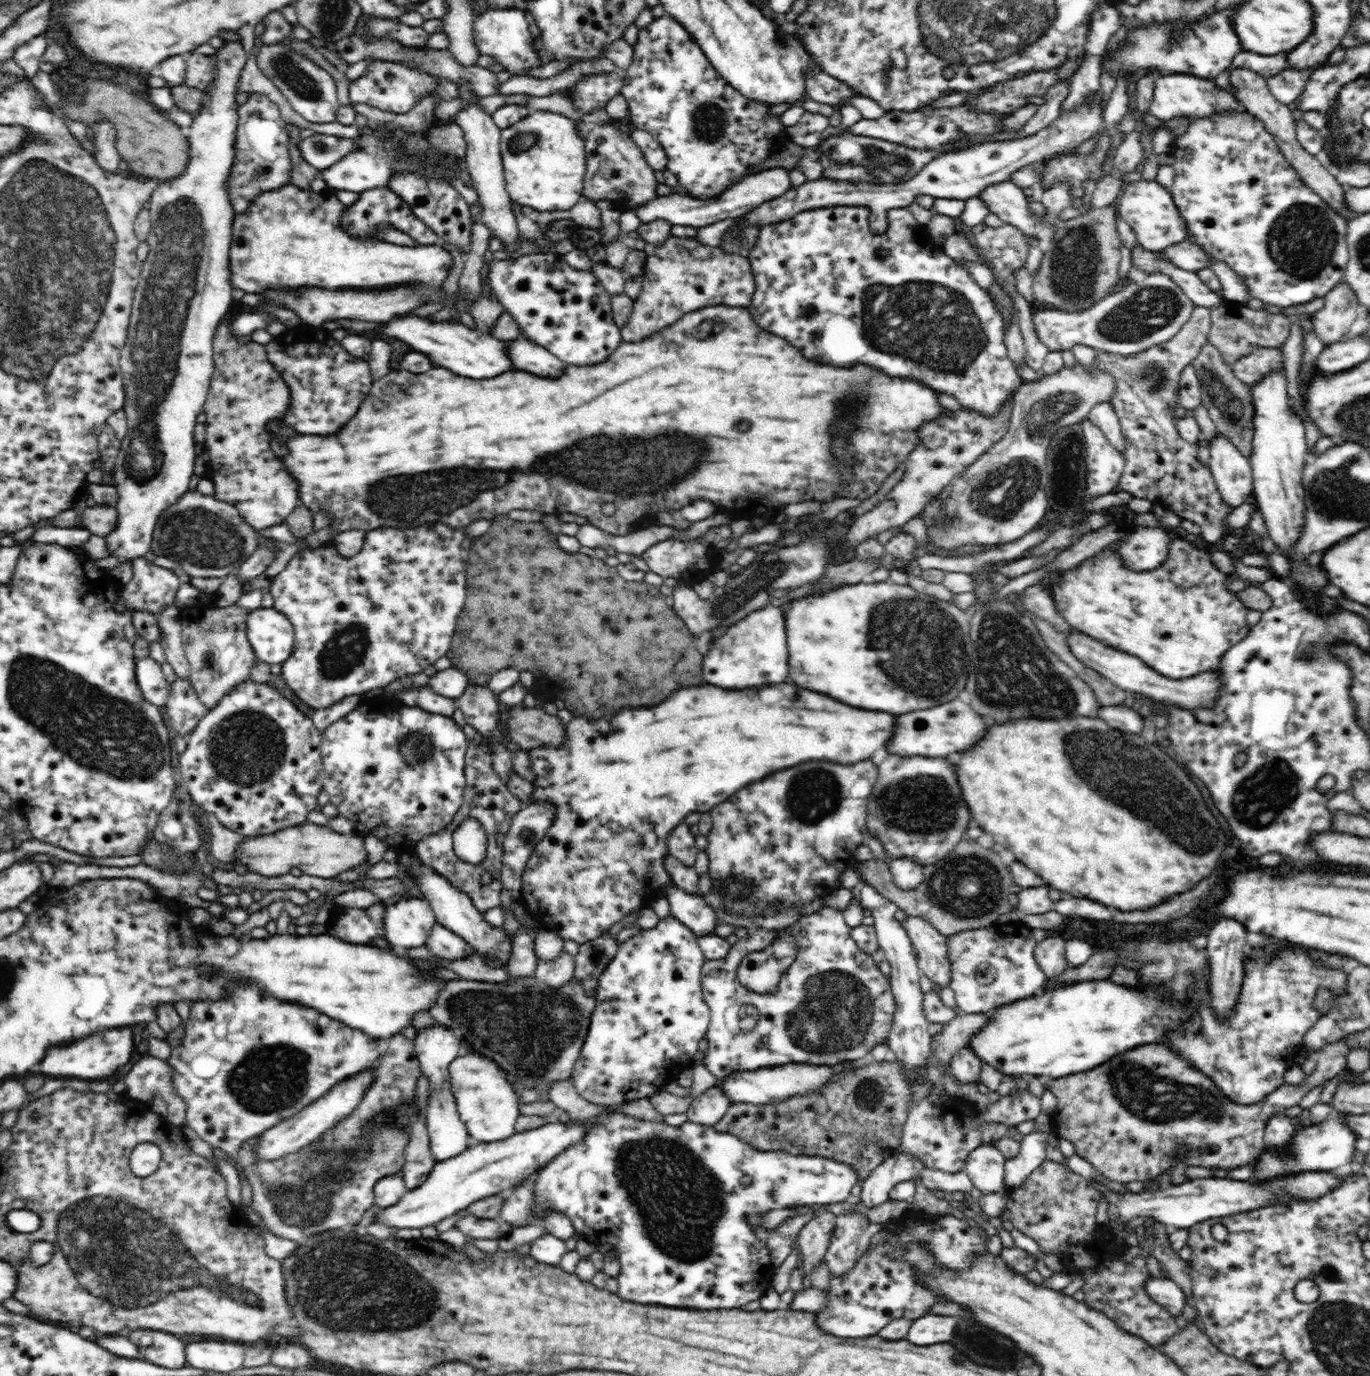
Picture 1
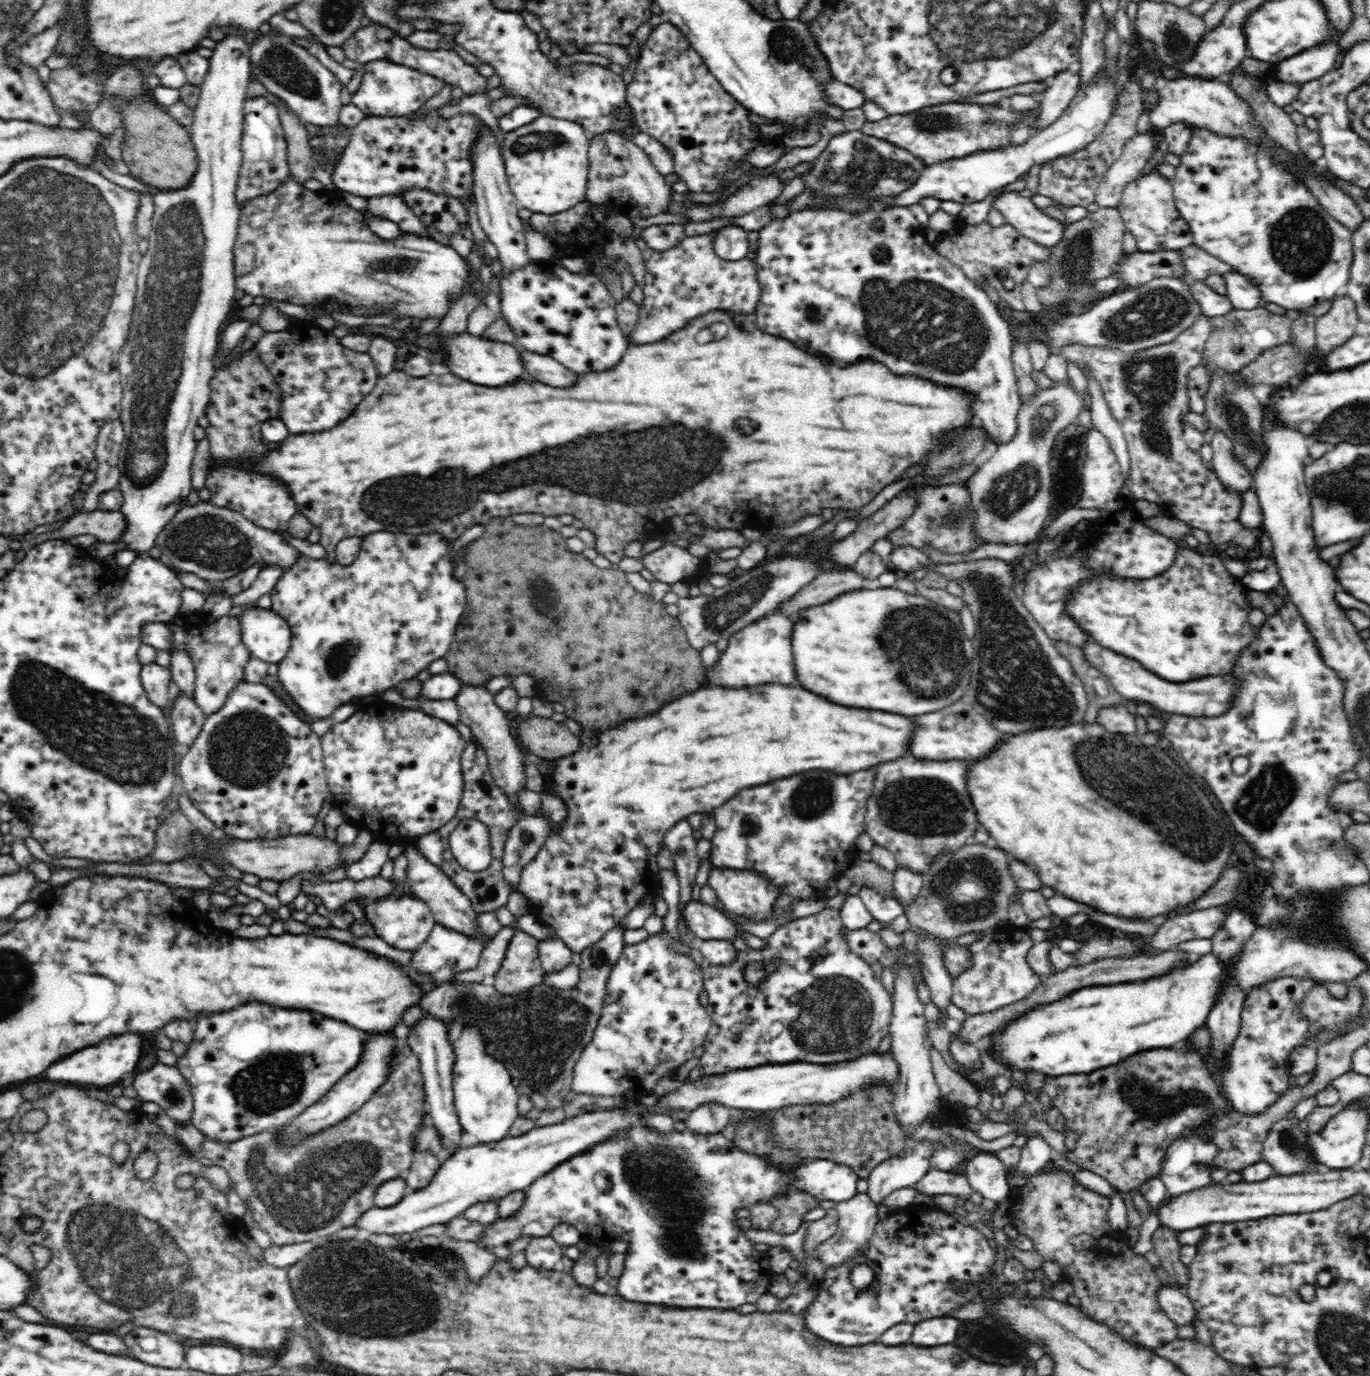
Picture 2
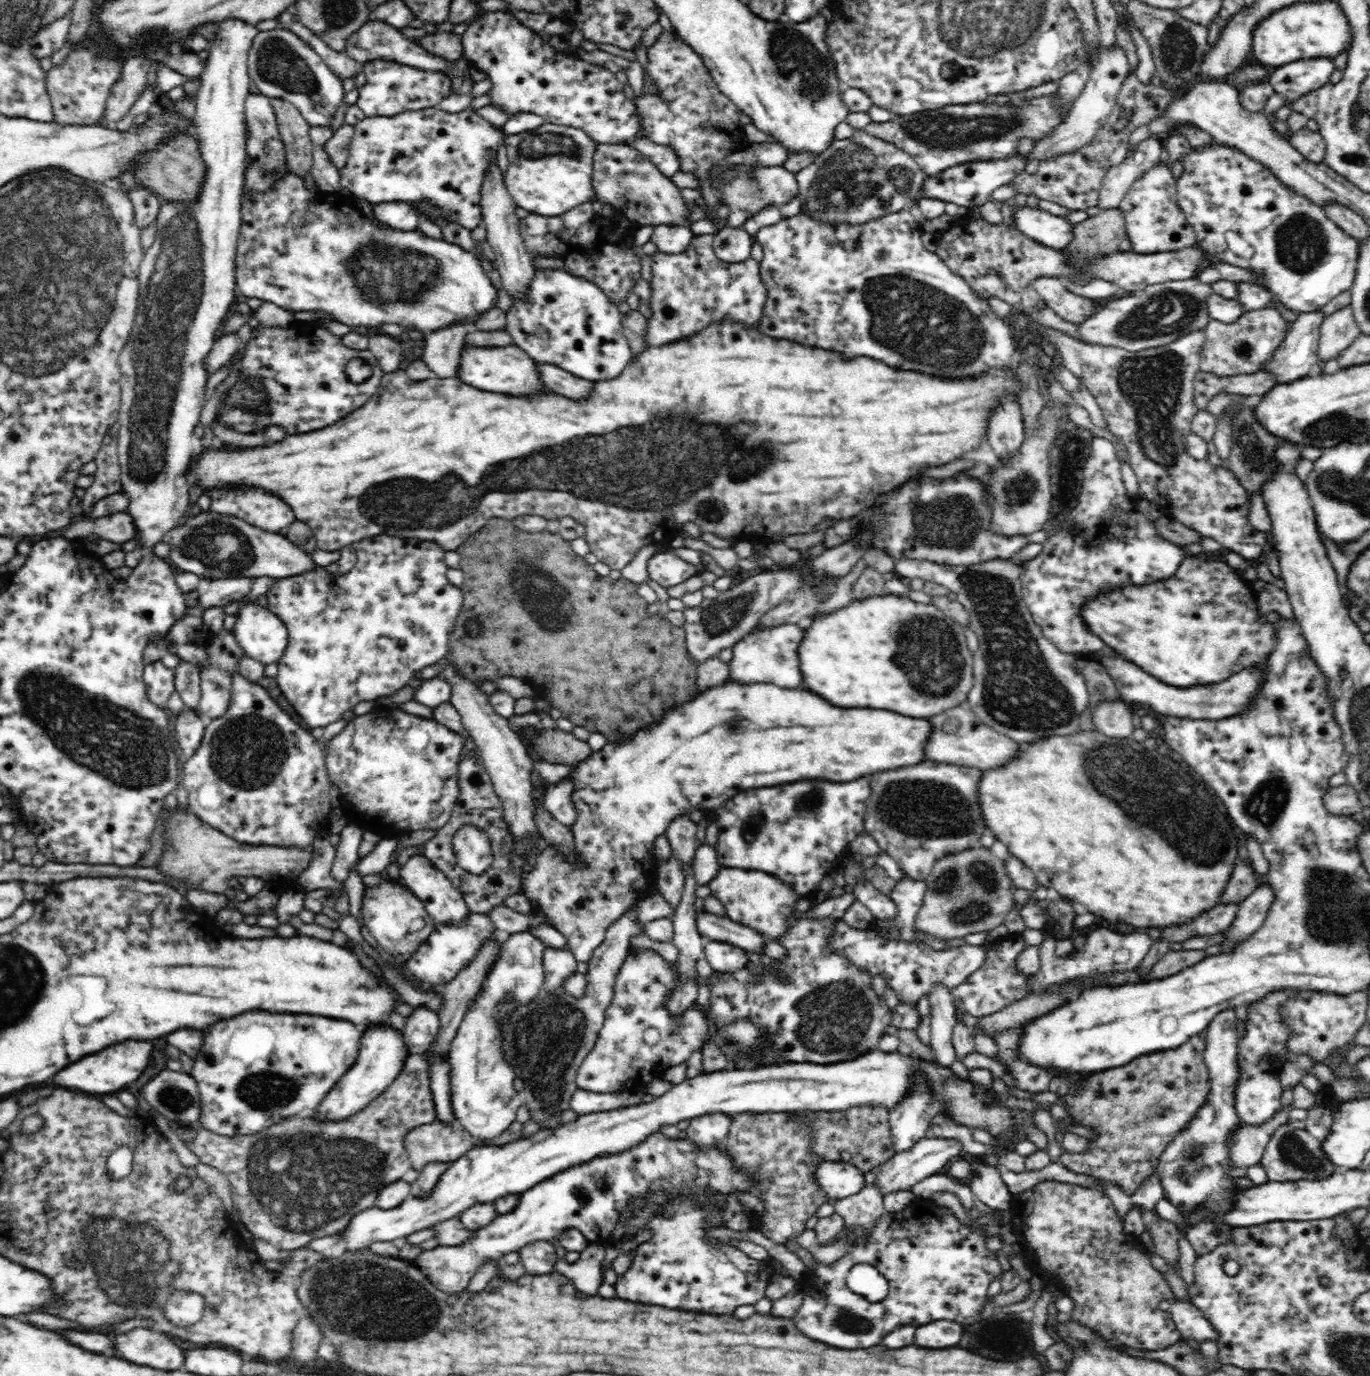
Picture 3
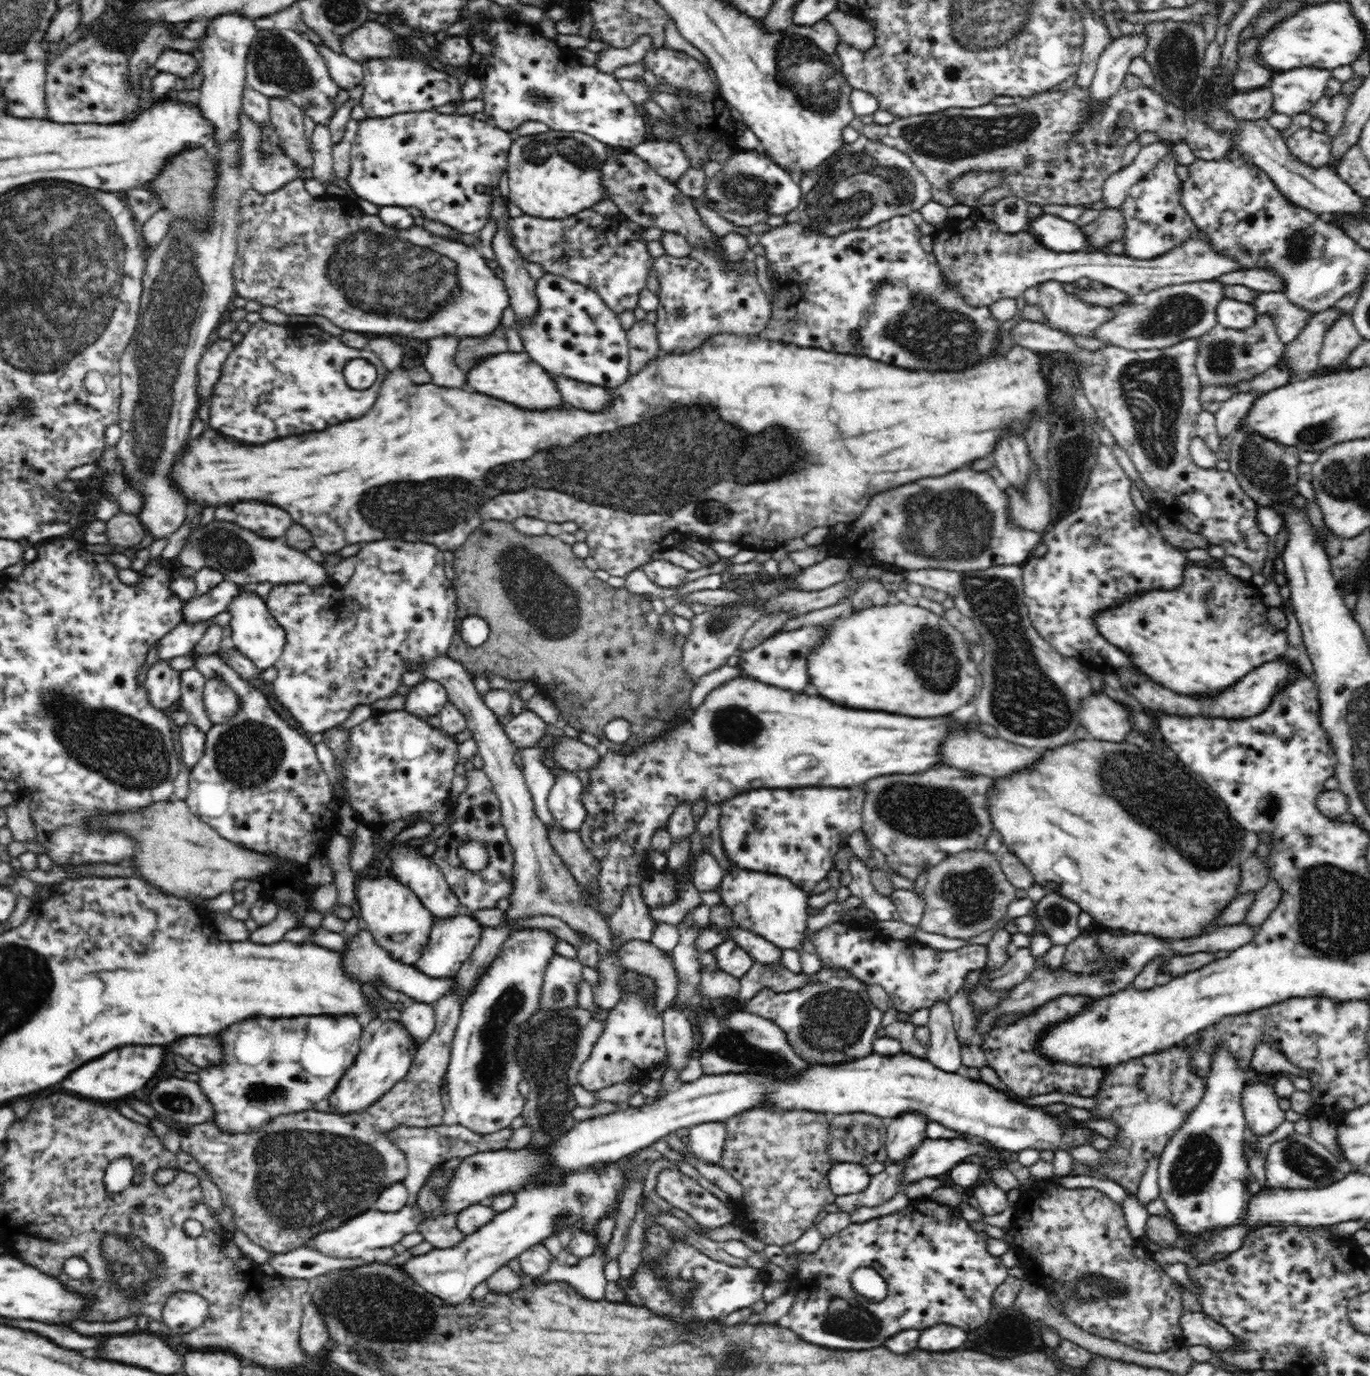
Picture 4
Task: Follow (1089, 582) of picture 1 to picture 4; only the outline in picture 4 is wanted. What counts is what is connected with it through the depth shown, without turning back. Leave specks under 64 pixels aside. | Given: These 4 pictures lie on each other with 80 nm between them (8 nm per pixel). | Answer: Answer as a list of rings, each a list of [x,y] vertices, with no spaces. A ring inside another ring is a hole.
[[[1188,562],[1178,588],[1134,594],[1120,602],[1120,606],[1100,610],[1094,621],[1100,634],[1120,647],[1141,673],[1158,685],[1184,697],[1212,697],[1236,685],[1252,670],[1287,654],[1286,631],[1269,622],[1268,609],[1262,601],[1262,593],[1251,583],[1234,577],[1225,568],[1208,569]]]

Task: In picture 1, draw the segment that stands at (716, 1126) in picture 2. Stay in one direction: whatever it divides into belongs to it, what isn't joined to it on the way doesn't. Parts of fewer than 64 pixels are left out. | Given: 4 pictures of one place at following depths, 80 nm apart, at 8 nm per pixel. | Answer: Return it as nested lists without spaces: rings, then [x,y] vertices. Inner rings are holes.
[[[721,1080],[692,1100],[686,1110],[687,1120],[704,1126],[714,1126],[726,1114],[731,1102],[721,1089]]]

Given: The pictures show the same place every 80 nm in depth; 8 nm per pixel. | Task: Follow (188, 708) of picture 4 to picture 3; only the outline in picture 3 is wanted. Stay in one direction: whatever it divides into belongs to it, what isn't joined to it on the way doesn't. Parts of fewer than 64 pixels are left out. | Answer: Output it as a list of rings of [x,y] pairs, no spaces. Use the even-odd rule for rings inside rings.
[[[181,660],[175,670],[175,690],[180,694],[187,708],[199,713],[198,704],[201,696],[200,668]]]

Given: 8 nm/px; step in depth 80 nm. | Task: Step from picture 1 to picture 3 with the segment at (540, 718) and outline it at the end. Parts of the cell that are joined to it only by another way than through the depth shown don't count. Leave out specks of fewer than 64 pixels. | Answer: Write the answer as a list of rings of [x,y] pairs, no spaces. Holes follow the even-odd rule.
[[[542,728],[537,732],[538,734],[531,738],[531,744],[533,744],[530,748],[531,752],[537,758],[544,759],[548,762],[572,766],[572,764],[584,762],[593,752],[586,741],[574,737],[571,732],[560,731],[559,729],[544,730]]]

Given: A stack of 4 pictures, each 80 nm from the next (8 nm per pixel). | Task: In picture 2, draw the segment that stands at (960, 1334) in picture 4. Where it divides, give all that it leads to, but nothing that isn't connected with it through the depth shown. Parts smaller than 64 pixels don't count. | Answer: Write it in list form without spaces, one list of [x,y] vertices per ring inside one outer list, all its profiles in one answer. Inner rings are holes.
[[[952,1316],[916,1322],[910,1342],[923,1347],[960,1343],[960,1327],[963,1324]]]

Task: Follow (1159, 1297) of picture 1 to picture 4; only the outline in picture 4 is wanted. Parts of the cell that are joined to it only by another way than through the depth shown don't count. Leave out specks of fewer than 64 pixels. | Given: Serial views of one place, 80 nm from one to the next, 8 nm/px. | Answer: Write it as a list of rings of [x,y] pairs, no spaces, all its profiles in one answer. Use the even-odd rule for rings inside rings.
[[[1185,1312],[1180,1316],[1180,1327],[1184,1335],[1184,1344],[1207,1346],[1214,1352],[1224,1352],[1232,1346],[1238,1346],[1238,1337],[1232,1335],[1216,1319],[1201,1312]]]

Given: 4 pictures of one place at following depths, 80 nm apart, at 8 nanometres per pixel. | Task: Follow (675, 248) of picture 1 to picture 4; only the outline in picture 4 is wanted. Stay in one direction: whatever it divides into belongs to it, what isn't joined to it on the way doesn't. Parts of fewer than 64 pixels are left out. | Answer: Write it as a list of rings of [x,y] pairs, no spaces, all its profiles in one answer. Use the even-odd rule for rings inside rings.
[[[697,247],[684,258],[666,254],[655,258],[652,268],[661,287],[654,327],[662,352],[692,352],[714,334],[761,335],[772,319],[773,306],[756,279],[752,256],[744,259],[744,270],[737,272],[735,268],[727,268],[725,262],[719,262],[715,254],[716,251]]]

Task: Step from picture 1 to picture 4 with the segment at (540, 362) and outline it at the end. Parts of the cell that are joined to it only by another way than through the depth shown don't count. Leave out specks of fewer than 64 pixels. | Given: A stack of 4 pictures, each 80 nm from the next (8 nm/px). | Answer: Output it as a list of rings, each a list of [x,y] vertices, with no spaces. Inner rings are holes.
[[[555,374],[551,376],[556,381],[556,386],[560,388],[563,400],[574,408],[588,410],[588,412],[594,412],[594,410],[600,412],[612,402],[612,396],[606,387],[569,380],[569,378],[555,376]]]

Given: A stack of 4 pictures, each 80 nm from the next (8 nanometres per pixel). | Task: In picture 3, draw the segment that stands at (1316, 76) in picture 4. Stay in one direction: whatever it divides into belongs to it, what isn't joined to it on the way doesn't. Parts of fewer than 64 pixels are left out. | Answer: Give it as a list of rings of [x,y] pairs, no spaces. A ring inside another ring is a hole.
[[[1304,58],[1275,67],[1267,81],[1285,98],[1285,104],[1292,104],[1304,94],[1322,88],[1334,69],[1333,60],[1329,58]]]

